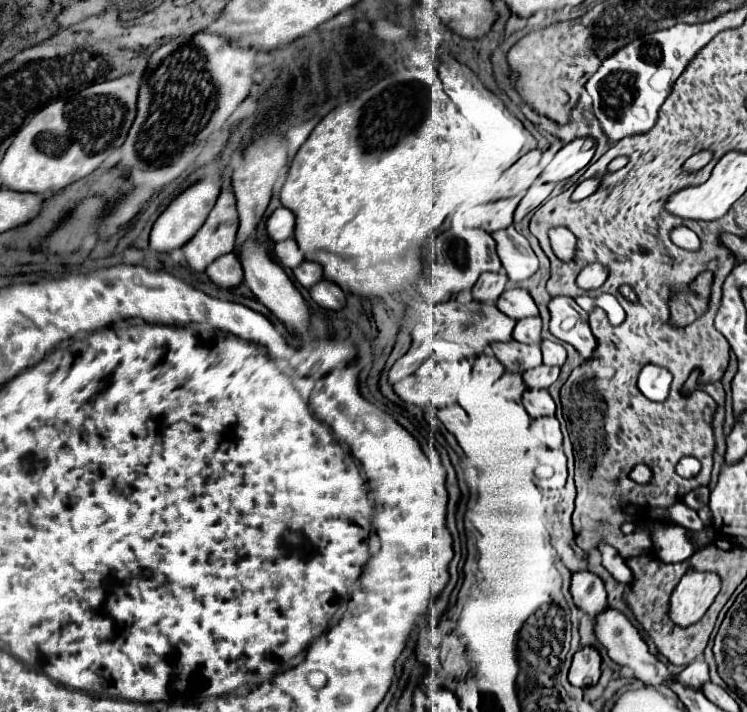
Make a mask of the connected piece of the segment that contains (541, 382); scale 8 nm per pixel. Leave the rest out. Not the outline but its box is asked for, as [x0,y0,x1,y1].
[522,364,560,388]

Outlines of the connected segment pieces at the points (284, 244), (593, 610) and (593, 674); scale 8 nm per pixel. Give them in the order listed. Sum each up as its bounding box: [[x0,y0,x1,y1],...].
[[274,238,304,268],[570,572,608,616],[568,648,600,688]]

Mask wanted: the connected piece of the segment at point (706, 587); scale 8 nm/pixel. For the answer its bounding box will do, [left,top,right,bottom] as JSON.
[669,568,720,626]

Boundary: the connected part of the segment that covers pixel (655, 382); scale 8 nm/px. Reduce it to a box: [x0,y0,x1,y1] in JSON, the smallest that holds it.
[638,364,672,402]

